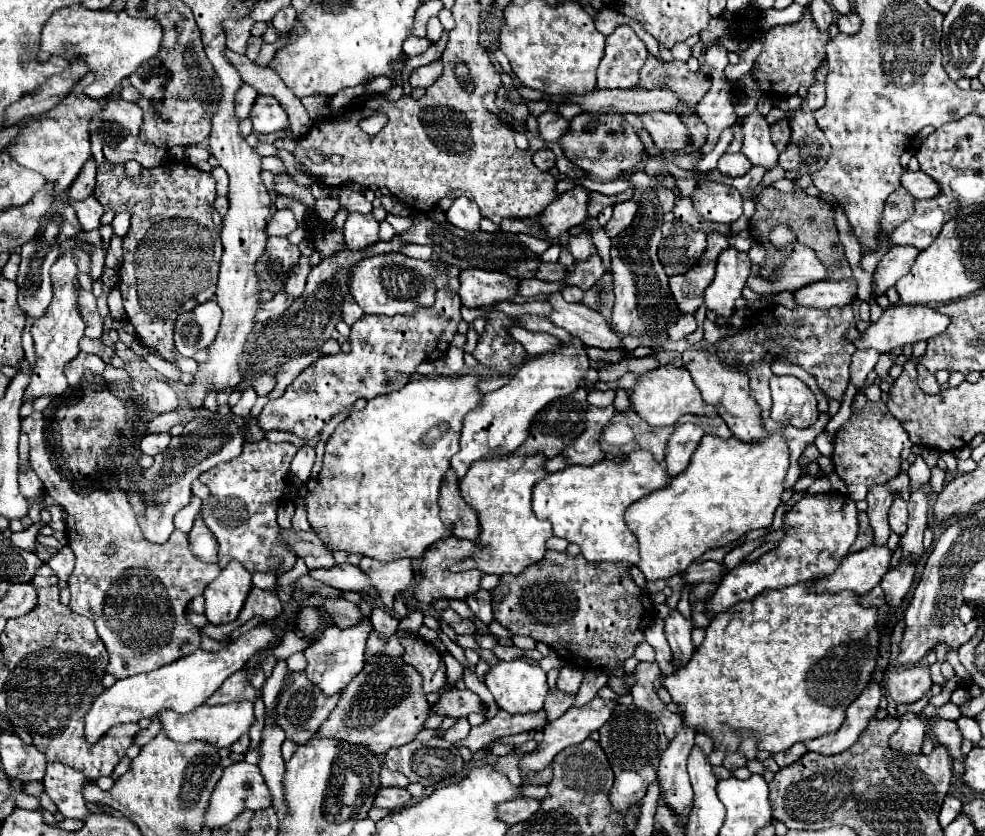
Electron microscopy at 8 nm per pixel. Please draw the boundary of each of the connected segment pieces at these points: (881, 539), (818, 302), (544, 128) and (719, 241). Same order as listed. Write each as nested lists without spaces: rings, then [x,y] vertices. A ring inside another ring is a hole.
[[[875,485],[869,489],[867,495],[867,515],[869,525],[873,529],[873,545],[885,545],[889,539],[889,525],[887,525],[887,511],[893,503],[893,493],[885,485]]]
[[[853,279],[843,281],[817,281],[809,283],[807,287],[801,287],[793,293],[795,303],[803,307],[817,307],[817,309],[829,309],[829,307],[845,307],[855,299],[857,285]]]
[[[545,111],[539,115],[539,133],[541,133],[541,139],[545,141],[559,141],[571,127],[569,127],[569,121],[563,119],[557,111]]]
[[[711,233],[707,237],[707,249],[701,255],[699,263],[695,267],[691,267],[691,271],[669,279],[671,293],[675,295],[675,301],[677,301],[677,307],[681,313],[695,313],[697,307],[703,303],[703,291],[713,281],[717,257],[727,247],[729,247],[727,237],[723,237],[719,233]]]

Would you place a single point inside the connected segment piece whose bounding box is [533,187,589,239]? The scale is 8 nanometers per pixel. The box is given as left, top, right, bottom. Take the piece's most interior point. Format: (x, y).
(570, 209)

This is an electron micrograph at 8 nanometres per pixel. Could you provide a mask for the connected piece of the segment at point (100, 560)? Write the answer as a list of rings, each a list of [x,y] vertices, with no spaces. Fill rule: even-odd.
[[[43,413],[31,415],[21,421],[21,429],[31,441],[29,461],[41,479],[43,489],[67,511],[67,539],[77,557],[75,569],[69,575],[69,607],[95,623],[97,633],[109,651],[107,673],[115,679],[149,673],[197,651],[201,643],[199,629],[185,619],[185,613],[191,599],[201,595],[219,575],[219,567],[199,561],[189,551],[187,535],[181,531],[173,531],[163,545],[149,543],[139,531],[137,515],[125,491],[117,483],[87,491],[81,489],[83,475],[101,471],[103,455],[97,453],[109,449],[113,435],[105,435],[105,439],[91,449],[91,457],[79,461],[71,457],[71,449],[63,445],[59,435],[45,433]],[[77,465],[89,467],[81,469]],[[109,543],[117,545],[113,557],[103,553]]]

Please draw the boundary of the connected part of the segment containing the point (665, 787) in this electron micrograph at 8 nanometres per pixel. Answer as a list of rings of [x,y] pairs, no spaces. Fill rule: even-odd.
[[[683,725],[677,731],[675,739],[669,743],[657,767],[661,795],[663,799],[667,799],[667,805],[673,811],[679,811],[681,815],[689,815],[693,803],[693,789],[687,775],[687,757],[693,749],[693,737],[695,731]]]

